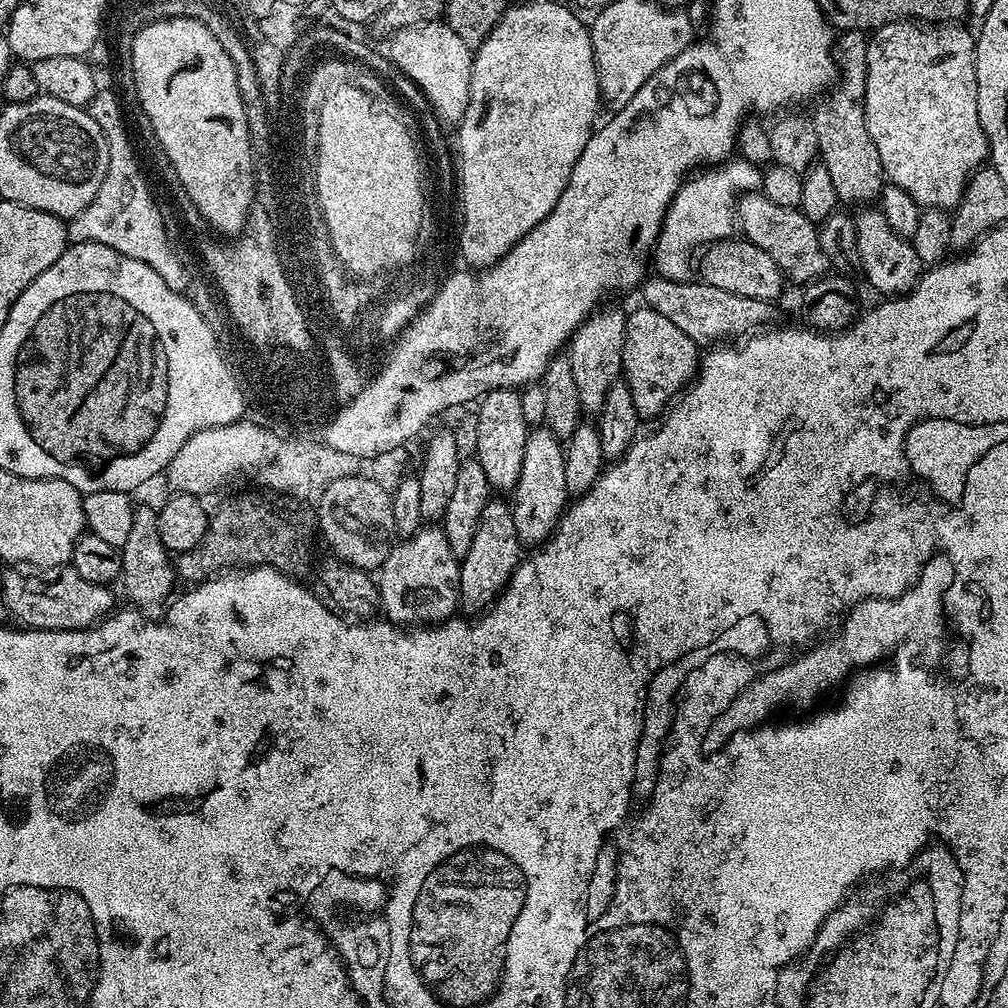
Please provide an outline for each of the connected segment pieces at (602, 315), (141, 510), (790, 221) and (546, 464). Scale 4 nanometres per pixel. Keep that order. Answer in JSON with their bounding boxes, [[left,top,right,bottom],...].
[[566,307,626,413],[120,504,178,606],[736,191,830,286],[511,426,570,546]]

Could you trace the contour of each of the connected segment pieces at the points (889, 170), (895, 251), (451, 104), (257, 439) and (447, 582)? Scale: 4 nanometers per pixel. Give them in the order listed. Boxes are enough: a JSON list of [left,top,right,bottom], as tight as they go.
[[866,19,990,210],[854,206,926,298],[386,19,474,126],[165,421,287,496],[374,526,460,626]]

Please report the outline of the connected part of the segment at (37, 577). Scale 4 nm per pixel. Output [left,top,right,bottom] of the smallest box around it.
[4,566,113,632]

